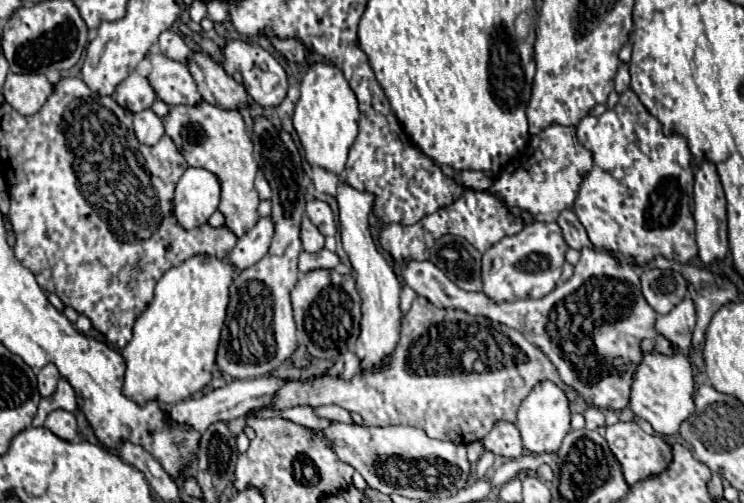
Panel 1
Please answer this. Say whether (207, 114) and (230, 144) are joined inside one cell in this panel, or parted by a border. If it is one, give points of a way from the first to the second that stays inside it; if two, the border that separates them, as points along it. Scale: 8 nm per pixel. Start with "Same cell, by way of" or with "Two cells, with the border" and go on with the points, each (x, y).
Same cell, by way of (215, 116), (221, 142)

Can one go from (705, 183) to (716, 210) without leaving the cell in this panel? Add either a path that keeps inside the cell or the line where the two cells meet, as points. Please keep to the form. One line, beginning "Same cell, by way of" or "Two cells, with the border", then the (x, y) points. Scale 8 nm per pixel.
Same cell, by way of (715, 209)

